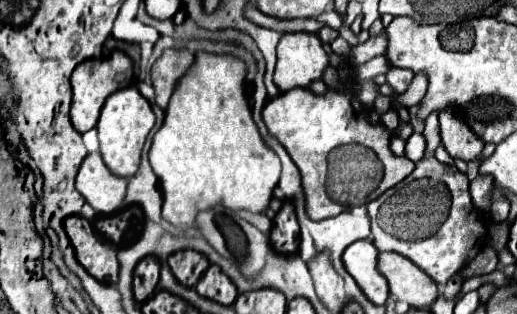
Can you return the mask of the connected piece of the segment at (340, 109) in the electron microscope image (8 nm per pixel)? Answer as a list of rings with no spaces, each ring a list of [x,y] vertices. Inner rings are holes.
[[[296,88],[288,94],[280,94],[278,98],[270,100],[266,104],[262,116],[264,116],[268,130],[282,142],[282,146],[288,150],[288,154],[292,156],[292,160],[296,162],[296,166],[302,172],[302,186],[306,192],[306,210],[312,220],[322,218],[316,214],[316,204],[318,204],[316,196],[322,198],[322,192],[326,192],[326,188],[324,188],[326,158],[328,158],[330,150],[340,144],[364,144],[364,146],[372,148],[378,154],[378,158],[382,160],[384,178],[382,178],[380,186],[376,188],[376,192],[372,194],[372,198],[378,198],[388,188],[402,182],[414,170],[412,160],[408,160],[406,156],[396,156],[390,150],[392,132],[382,122],[372,124],[368,120],[368,108],[358,100],[358,96],[352,90],[328,88],[324,94],[314,94],[310,90]]]

